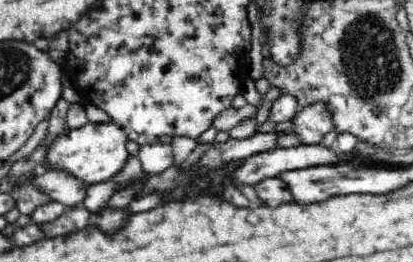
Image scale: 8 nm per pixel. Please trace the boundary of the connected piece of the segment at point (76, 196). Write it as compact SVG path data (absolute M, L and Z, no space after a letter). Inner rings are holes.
M48 171L29 176L34 184L43 189L54 202L65 208L80 208L84 205L86 192L90 185L64 171Z

